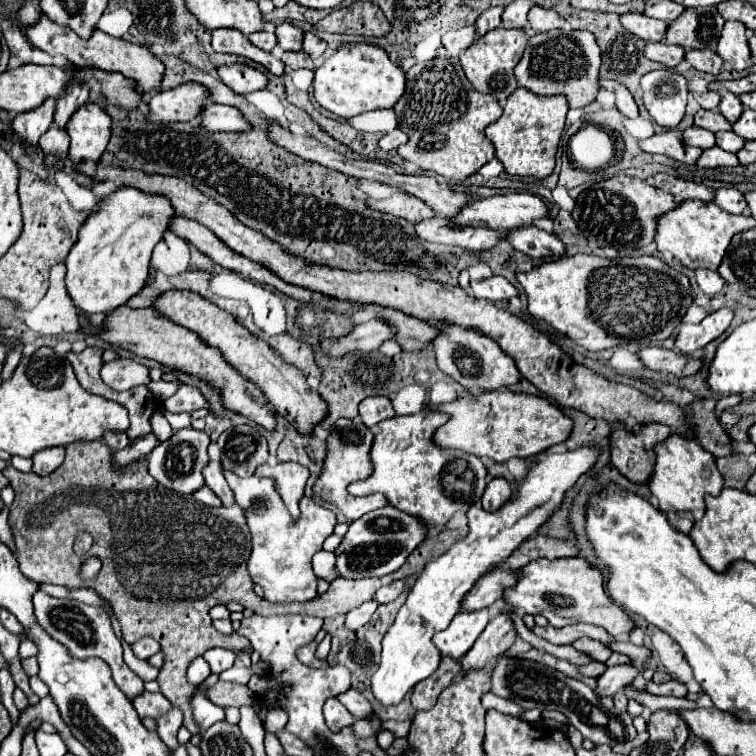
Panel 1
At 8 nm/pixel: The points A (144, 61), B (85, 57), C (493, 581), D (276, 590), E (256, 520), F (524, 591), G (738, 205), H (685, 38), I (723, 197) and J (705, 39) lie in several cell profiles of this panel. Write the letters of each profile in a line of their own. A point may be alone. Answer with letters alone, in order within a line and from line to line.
A B
C
D E
F
G I
H J

